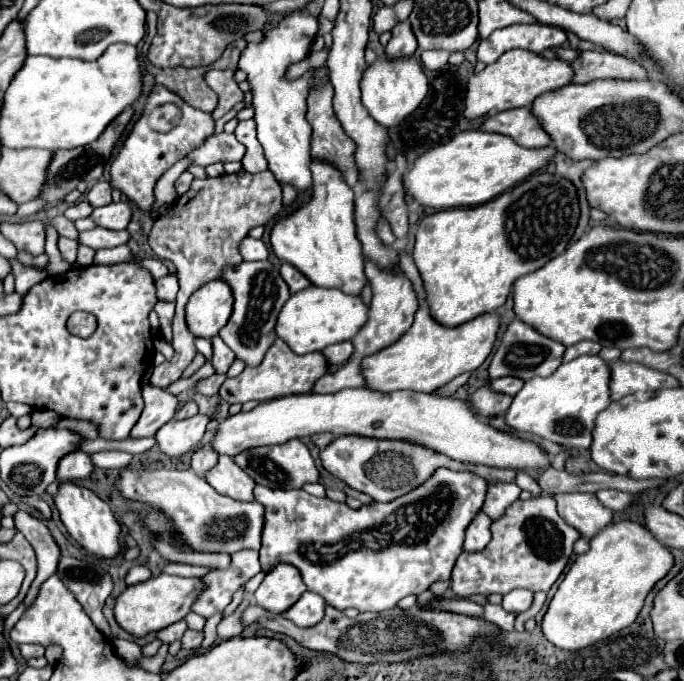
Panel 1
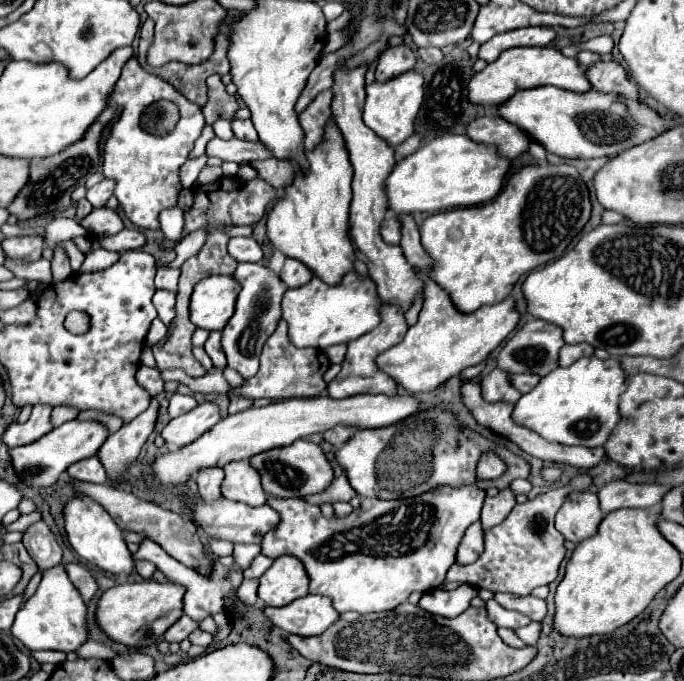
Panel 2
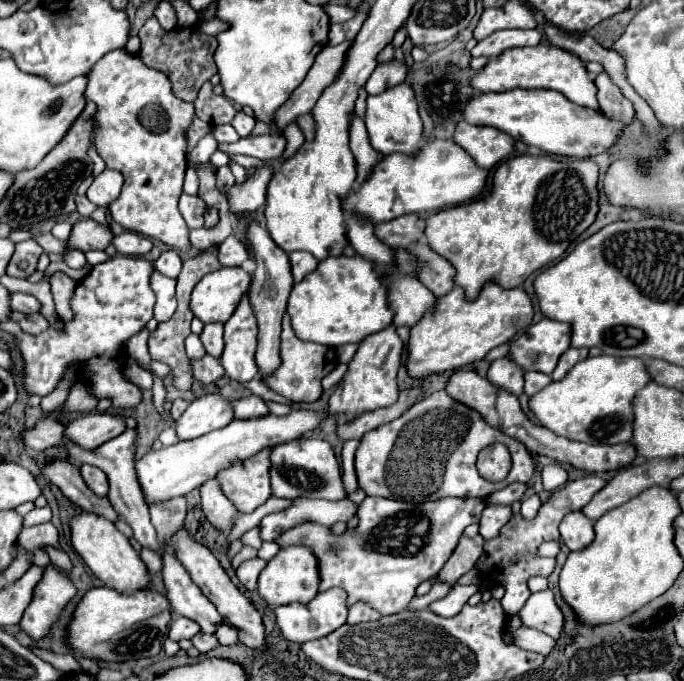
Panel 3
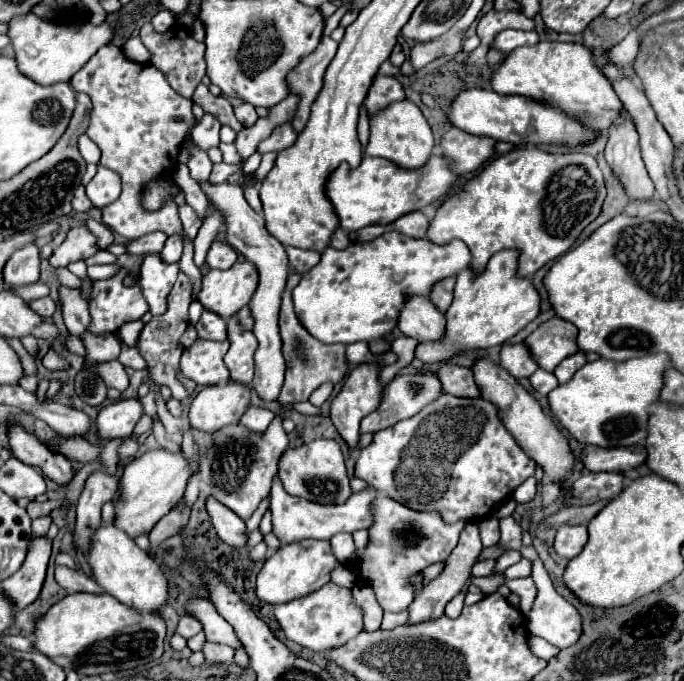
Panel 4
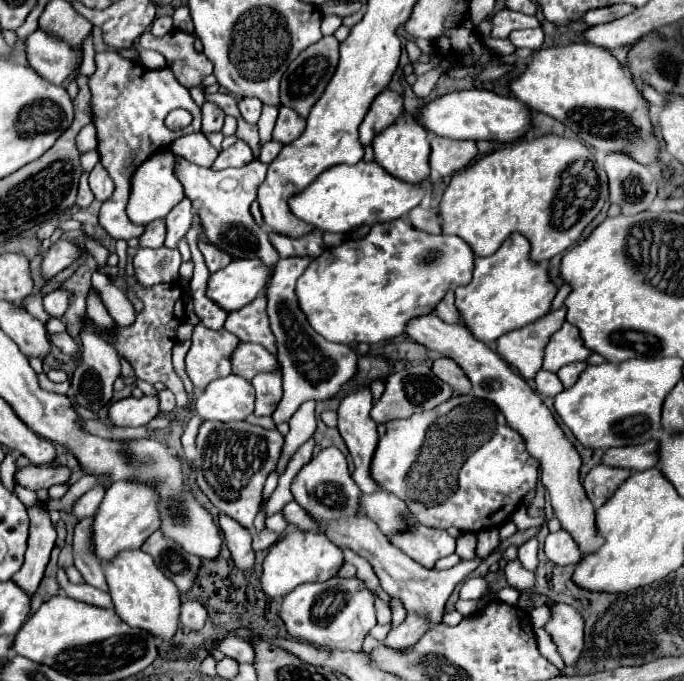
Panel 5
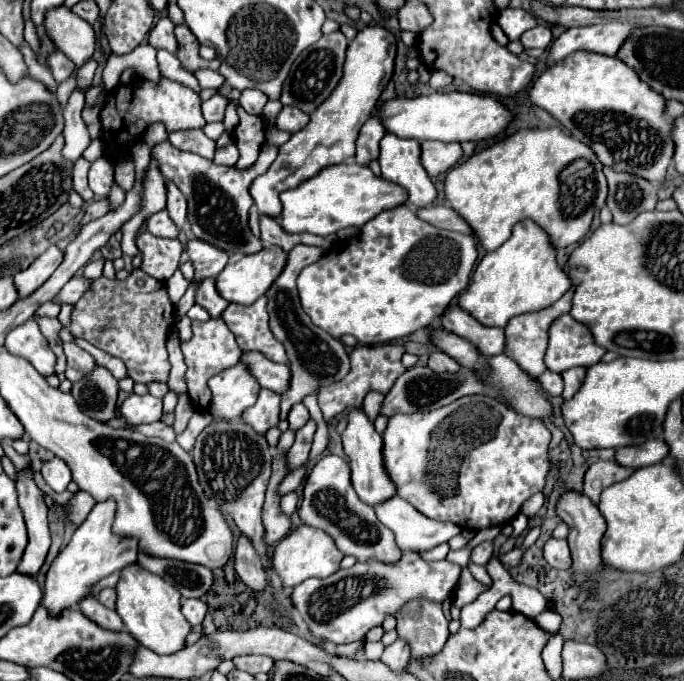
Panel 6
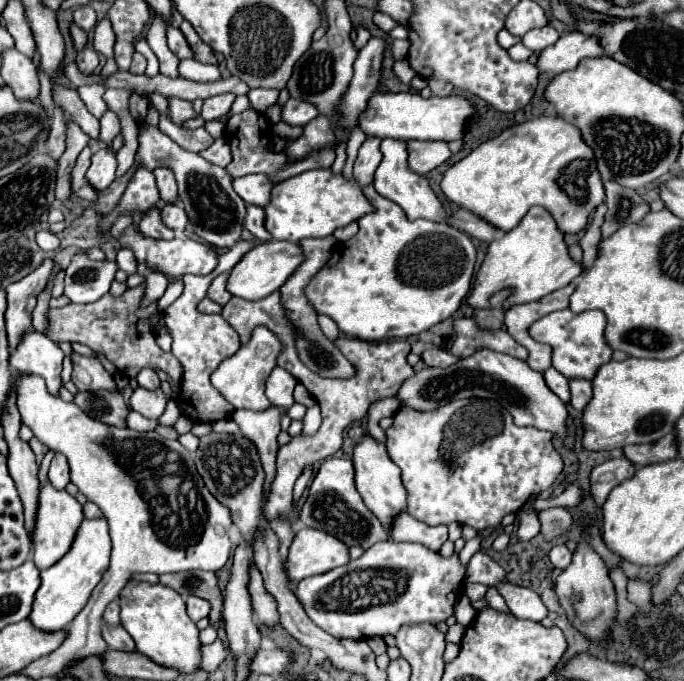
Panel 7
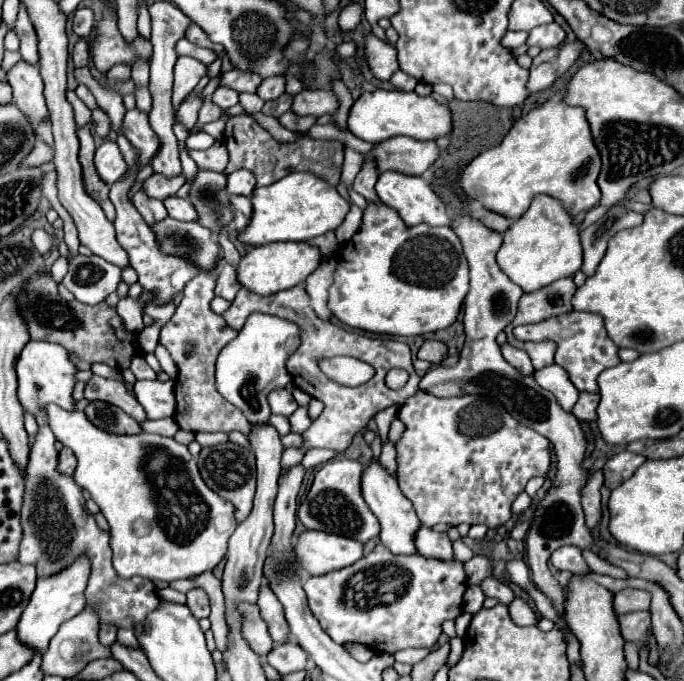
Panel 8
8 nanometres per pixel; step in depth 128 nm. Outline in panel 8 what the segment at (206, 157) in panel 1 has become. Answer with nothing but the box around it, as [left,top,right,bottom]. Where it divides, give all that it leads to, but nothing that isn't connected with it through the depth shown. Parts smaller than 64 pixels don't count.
[292,88,338,116]

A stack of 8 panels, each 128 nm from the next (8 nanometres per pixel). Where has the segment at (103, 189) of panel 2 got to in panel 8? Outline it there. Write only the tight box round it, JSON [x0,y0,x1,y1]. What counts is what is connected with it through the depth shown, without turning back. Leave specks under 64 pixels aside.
[94,138,126,184]

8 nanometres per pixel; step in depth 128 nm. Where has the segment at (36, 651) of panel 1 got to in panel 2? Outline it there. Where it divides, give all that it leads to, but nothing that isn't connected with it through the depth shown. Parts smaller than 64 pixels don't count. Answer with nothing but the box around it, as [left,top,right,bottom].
[32,650,66,664]

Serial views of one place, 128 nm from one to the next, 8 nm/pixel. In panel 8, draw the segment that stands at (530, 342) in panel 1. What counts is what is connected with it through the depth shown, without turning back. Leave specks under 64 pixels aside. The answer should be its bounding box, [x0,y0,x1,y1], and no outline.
[513,312,620,394]

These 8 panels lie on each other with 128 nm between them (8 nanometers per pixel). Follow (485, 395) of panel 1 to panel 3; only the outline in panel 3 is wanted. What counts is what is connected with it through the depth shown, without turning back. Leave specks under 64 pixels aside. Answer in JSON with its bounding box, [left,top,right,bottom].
[488,356,526,396]

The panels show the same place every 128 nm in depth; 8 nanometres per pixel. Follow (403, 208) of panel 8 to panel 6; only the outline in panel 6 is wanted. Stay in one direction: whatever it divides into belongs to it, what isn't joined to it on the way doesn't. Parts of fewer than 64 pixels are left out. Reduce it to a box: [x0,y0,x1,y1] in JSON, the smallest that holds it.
[380,134,436,208]

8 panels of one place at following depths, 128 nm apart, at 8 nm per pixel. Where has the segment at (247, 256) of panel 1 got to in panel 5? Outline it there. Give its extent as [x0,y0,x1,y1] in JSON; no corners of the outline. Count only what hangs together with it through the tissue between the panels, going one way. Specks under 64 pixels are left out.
[198,242,232,272]

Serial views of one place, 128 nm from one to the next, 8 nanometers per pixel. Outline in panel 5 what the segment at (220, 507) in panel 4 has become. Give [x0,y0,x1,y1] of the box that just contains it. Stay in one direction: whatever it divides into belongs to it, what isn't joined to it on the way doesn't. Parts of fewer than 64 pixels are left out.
[218,514,254,570]

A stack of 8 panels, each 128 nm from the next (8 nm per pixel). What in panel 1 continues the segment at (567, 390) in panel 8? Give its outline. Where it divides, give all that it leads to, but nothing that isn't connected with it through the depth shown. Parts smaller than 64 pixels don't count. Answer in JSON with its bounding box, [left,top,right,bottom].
[490,376,524,396]

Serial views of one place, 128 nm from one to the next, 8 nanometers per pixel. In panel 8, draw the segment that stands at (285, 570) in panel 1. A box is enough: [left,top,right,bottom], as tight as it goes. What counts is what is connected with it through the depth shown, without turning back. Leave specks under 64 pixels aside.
[294,530,364,576]

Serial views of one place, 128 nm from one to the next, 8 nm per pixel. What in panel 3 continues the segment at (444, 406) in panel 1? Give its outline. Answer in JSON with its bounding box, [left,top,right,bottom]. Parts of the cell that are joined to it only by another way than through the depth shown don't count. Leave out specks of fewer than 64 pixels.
[136,408,326,506]

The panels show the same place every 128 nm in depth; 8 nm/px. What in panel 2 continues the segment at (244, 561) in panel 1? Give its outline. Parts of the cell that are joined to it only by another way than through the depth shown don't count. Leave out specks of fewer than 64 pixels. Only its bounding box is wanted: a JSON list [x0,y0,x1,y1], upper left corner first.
[134,536,260,622]

